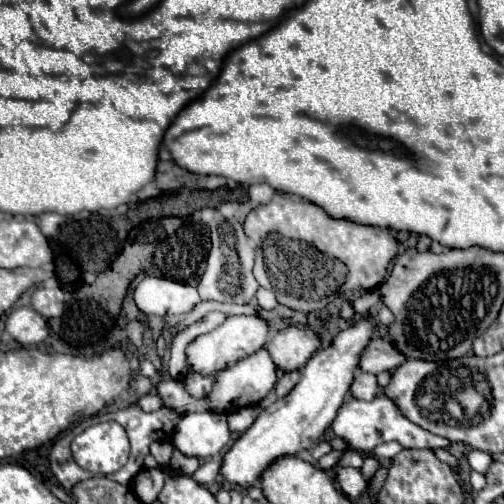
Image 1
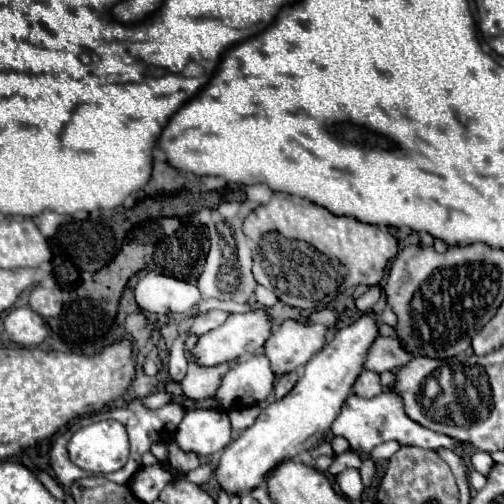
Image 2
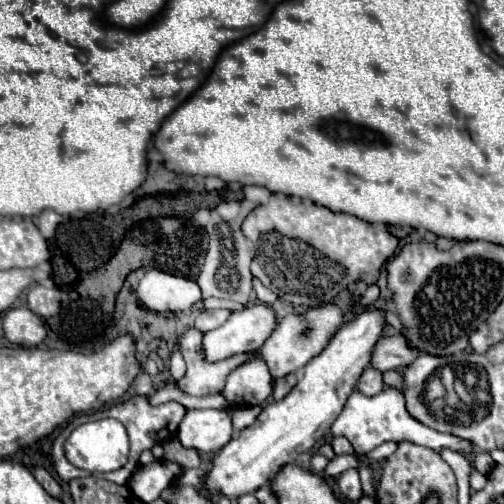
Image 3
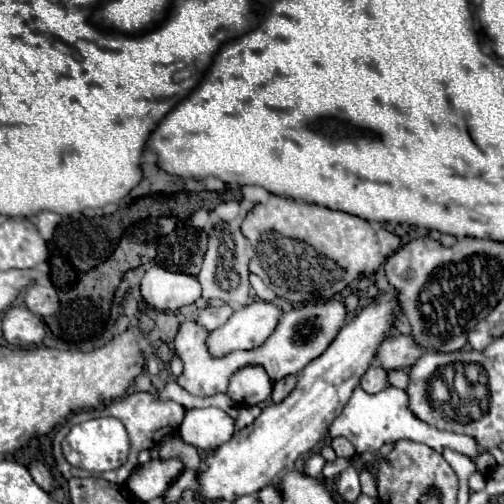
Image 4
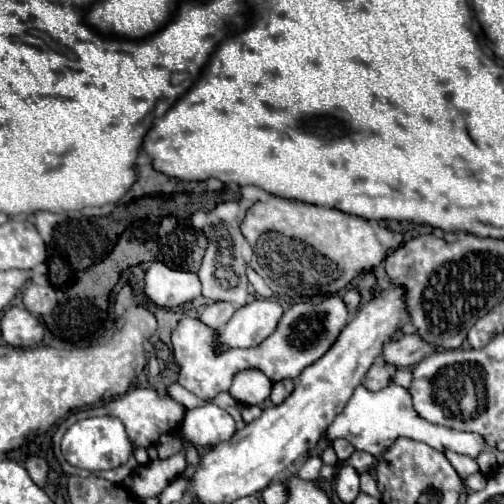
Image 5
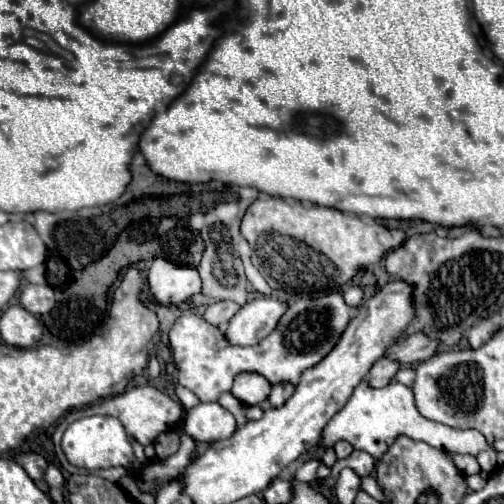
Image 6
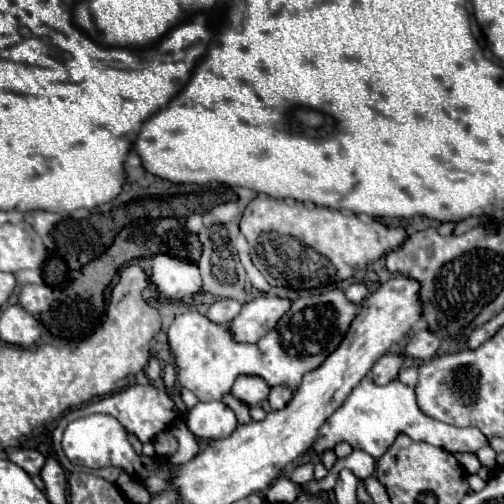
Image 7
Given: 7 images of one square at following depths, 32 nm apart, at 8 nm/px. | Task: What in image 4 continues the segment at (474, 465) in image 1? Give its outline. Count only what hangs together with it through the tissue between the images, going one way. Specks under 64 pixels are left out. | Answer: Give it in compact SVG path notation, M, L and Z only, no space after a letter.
M480 452L480 456L474 458L474 464L476 464L478 472L482 472L484 476L488 476L496 468L496 460L492 458L490 452Z

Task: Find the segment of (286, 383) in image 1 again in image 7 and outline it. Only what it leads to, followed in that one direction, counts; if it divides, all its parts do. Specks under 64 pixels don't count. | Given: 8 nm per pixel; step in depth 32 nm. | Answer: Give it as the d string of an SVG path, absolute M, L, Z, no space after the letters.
M274 386L270 396L268 396L268 404L272 410L280 410L286 406L286 402L292 398L294 390L288 388L288 386Z

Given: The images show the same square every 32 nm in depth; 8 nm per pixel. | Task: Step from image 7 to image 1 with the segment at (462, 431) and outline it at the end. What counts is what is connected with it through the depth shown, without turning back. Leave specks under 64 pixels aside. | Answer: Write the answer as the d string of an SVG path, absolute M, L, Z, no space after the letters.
M382 394L376 396L376 400L364 402L364 400L346 400L340 410L338 416L332 422L332 430L336 436L340 436L350 450L358 450L358 452L370 452L374 450L378 444L396 440L400 442L404 448L448 448L450 442L442 436L436 436L416 424L412 424L406 416L400 414L400 410L394 406L394 402L390 402L388 398L384 398Z

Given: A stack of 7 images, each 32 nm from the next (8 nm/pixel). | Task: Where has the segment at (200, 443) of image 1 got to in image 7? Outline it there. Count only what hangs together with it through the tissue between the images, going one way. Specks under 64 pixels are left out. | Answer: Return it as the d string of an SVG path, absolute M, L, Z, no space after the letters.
M198 402L188 410L186 426L200 440L220 440L230 436L238 422L234 412L222 402Z

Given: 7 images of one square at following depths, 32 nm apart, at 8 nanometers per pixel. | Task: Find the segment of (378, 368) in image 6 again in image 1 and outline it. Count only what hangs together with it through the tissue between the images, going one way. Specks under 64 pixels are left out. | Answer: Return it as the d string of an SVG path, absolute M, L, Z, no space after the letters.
M356 372L354 382L350 386L348 398L356 398L356 400L374 400L380 394L380 386L376 382L374 374L366 374L366 372Z

